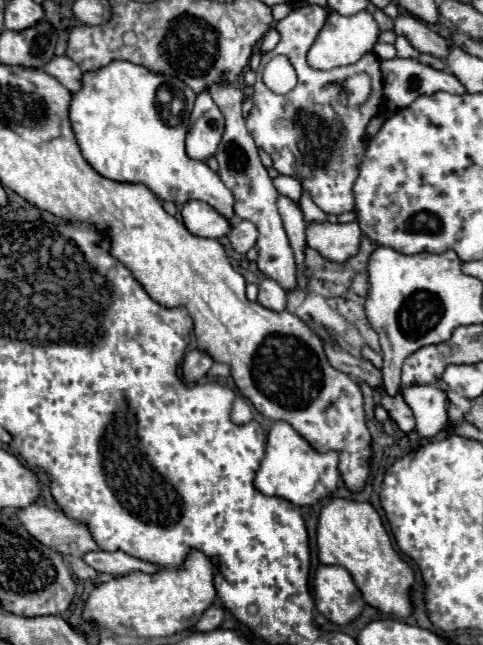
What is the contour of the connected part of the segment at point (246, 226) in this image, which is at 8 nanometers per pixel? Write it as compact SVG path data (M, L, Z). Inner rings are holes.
M236 219L234 227L230 231L230 243L238 253L246 253L248 249L252 249L256 245L258 239L258 229L252 221L244 221L244 219Z

